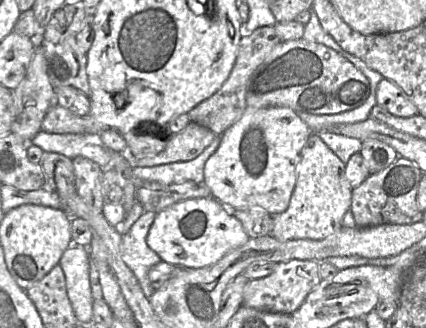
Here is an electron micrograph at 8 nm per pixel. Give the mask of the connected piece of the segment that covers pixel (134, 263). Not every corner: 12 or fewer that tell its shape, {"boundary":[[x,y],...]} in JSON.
{"boundary":[[144,212],[121,237],[122,260],[148,300],[149,270],[162,262],[146,242],[155,217]]}

